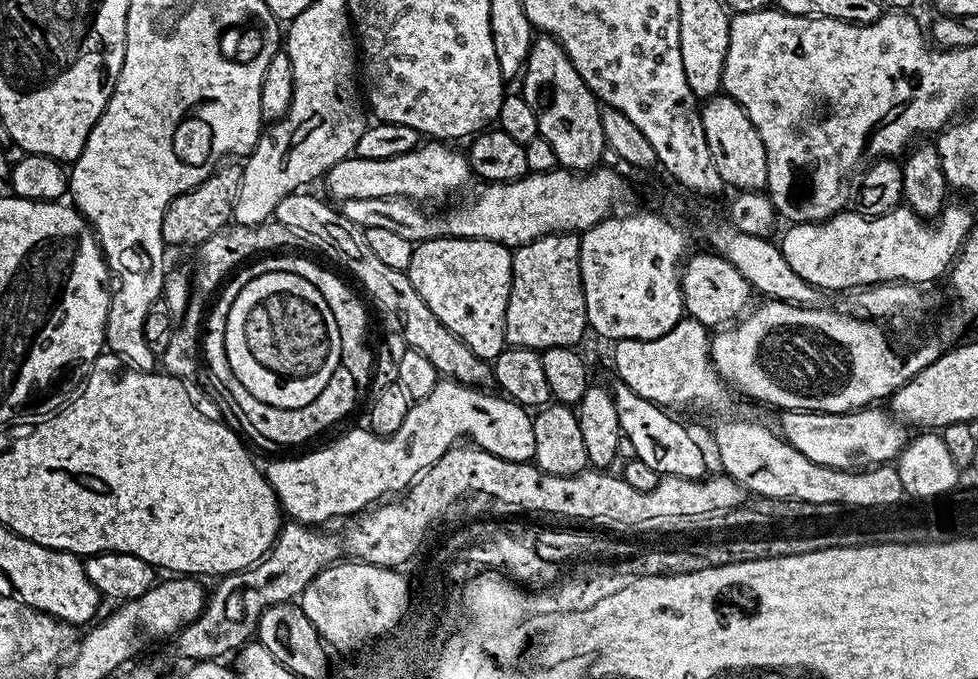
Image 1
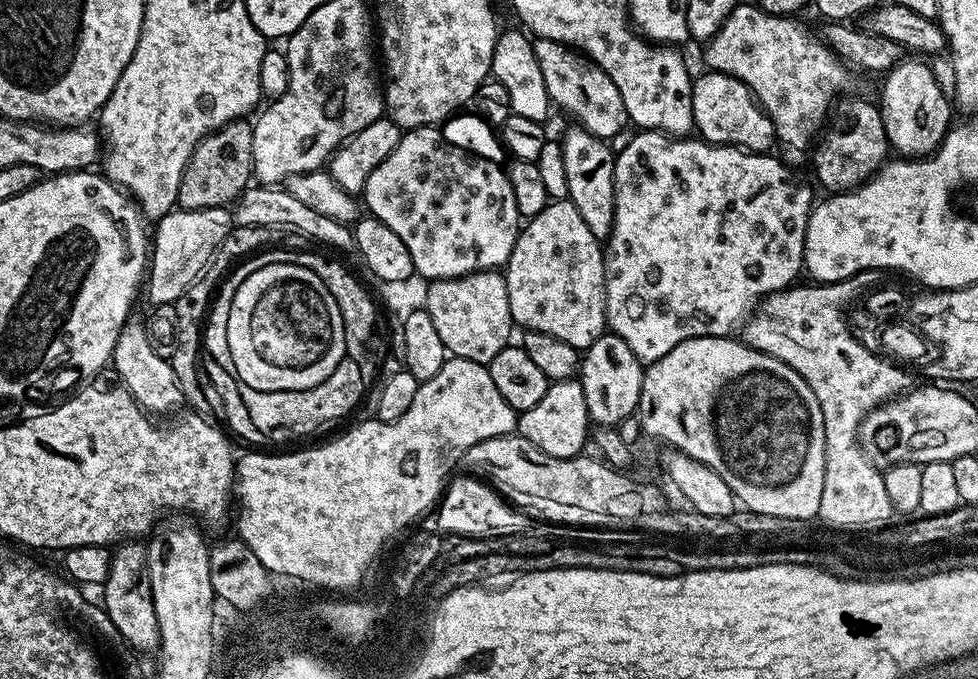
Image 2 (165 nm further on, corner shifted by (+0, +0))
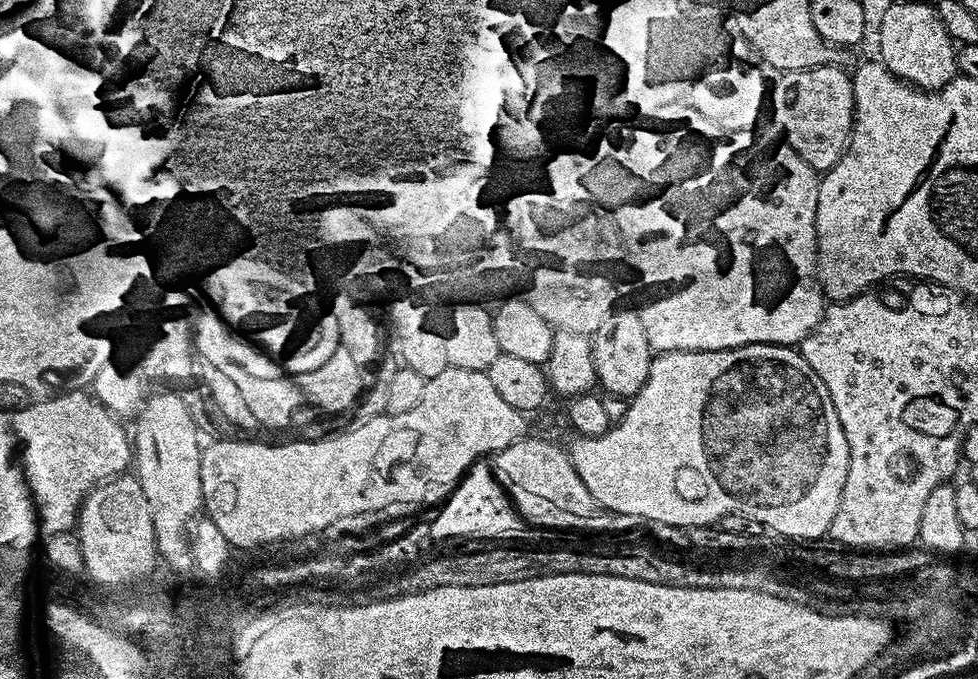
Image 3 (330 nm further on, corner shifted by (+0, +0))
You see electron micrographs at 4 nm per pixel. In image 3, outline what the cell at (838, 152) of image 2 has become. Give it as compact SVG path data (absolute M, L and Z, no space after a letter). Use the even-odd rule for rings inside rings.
M839 64L822 65L801 72L782 72L775 78L770 88L770 116L780 127L783 143L788 144L814 169L817 174L823 174L835 166L844 157L844 151L852 141L852 124L856 121L856 99L852 76L843 72Z

